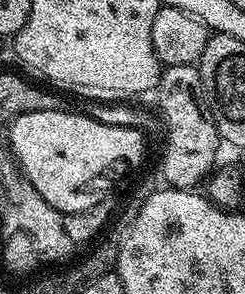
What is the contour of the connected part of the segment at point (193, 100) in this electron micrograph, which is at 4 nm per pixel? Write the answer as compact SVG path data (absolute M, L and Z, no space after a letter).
M192 63L165 67L161 80L157 82L155 96L157 107L161 110L159 115L162 120L165 118L169 122L169 136L165 139L165 152L161 155L161 175L168 186L196 188L196 183L204 184L214 170L219 136L216 125L199 98L198 93L201 92L201 68Z

